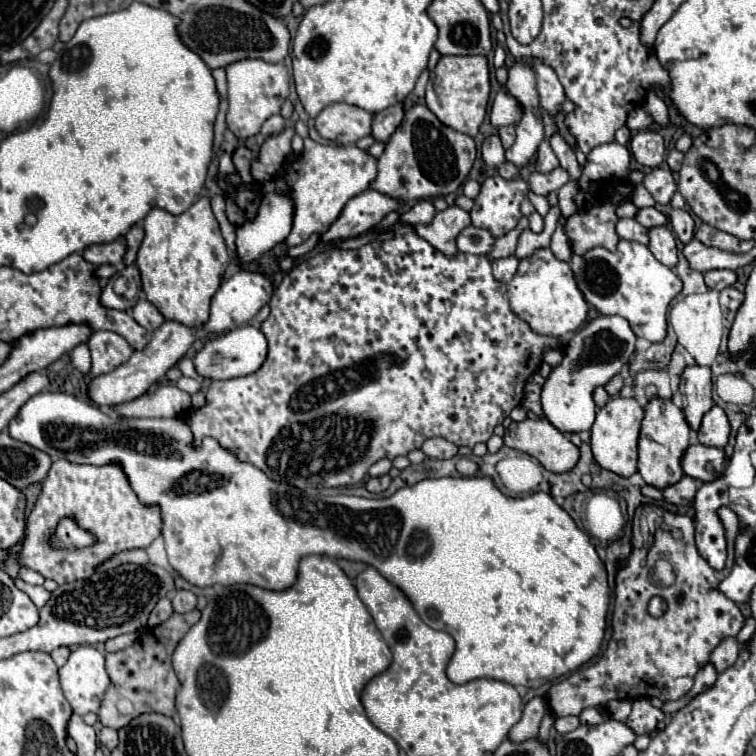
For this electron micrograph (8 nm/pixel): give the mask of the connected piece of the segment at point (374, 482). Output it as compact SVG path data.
M385 474L385 476L379 476L379 478L369 478L365 486L367 486L369 492L373 492L373 494L381 494L381 492L387 490L389 484L391 484L391 478Z

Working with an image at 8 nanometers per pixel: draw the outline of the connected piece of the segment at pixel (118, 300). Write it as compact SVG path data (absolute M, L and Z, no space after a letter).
M111 278L109 284L103 288L103 294L101 294L103 306L115 308L115 310L129 310L129 308L135 304L135 298L133 298L133 300L125 300L125 298L117 296L117 294L113 292L113 280L115 280L115 278Z

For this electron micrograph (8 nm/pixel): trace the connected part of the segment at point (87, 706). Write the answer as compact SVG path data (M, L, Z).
M77 646L59 668L59 682L75 714L97 712L109 686L105 654L95 646Z

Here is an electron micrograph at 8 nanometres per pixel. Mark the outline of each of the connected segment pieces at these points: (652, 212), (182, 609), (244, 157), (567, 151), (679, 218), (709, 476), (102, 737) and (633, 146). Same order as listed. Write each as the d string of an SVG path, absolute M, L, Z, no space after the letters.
M639 208L637 214L635 214L635 220L645 228L649 228L649 226L665 226L667 224L667 218L655 208Z
M177 590L177 592L173 592L171 602L173 602L175 612L185 614L185 612L191 612L191 610L195 608L195 604L197 604L197 596L195 596L193 592L189 592L189 590Z
M237 148L235 154L233 154L233 164L239 170L239 174L241 174L241 178L247 186L253 184L253 178L251 178L251 172L249 172L249 164L251 164L253 158L255 158L255 154L247 148Z
M555 132L555 134L549 138L549 142L551 142L551 146L553 146L553 150L555 150L561 166L565 166L565 170L569 170L571 180L577 180L577 178L581 176L581 166L575 162L571 146L563 140L563 136L559 136L559 132Z
M671 210L671 214L669 214L669 224L671 224L673 234L675 234L681 242L693 240L695 224L693 224L693 218L691 218L691 214L689 214L687 210Z
M703 444L689 446L681 456L683 472L691 478L699 478L701 482L711 482L713 478L719 478L723 474L725 464L727 458L721 448Z
M101 728L99 732L99 742L103 746L107 746L109 750L113 750L117 746L117 732L113 728Z
M643 130L643 132L633 134L633 138L629 142L629 150L631 150L633 158L641 166L647 166L647 168L657 168L665 160L663 138L651 130Z

